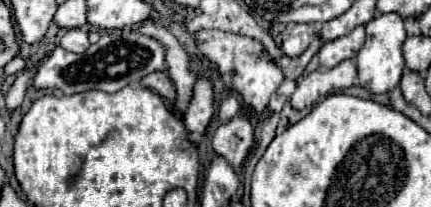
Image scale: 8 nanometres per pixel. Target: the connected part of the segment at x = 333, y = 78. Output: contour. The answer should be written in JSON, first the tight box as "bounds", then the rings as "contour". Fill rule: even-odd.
{"bounds":[290,60,356,110],"contour":[[[344,60],[336,68],[330,68],[330,70],[320,68],[316,72],[308,74],[296,86],[296,92],[292,94],[290,104],[296,110],[304,110],[308,106],[318,104],[328,94],[342,92],[342,90],[350,88],[354,84],[354,80],[356,80],[356,66],[352,60]]]}

